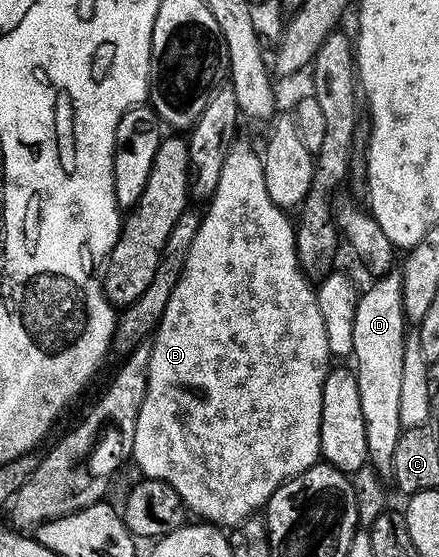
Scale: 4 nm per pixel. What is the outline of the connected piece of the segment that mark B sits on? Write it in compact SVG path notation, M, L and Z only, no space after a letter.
M242 139L231 142L225 167L221 167L217 191L206 209L207 214L204 212L199 222L197 239L193 239L193 247L189 247L185 271L181 271L181 279L177 279L177 287L173 287L173 295L169 295L169 303L150 338L149 383L145 387L145 403L141 403L141 411L137 415L137 435L133 435L133 451L130 456L143 477L169 483L169 487L177 491L188 514L195 516L196 513L200 522L216 527L234 527L247 517L258 514L266 506L273 491L277 491L277 487L285 484L290 477L301 475L301 471L320 460L323 384L333 358L329 351L329 339L325 335L325 319L321 319L316 286L303 274L297 259L295 225L292 218L290 221L287 218L290 216L275 205L273 199L269 199L269 191L265 191L262 156L256 150L254 153L249 142Z

